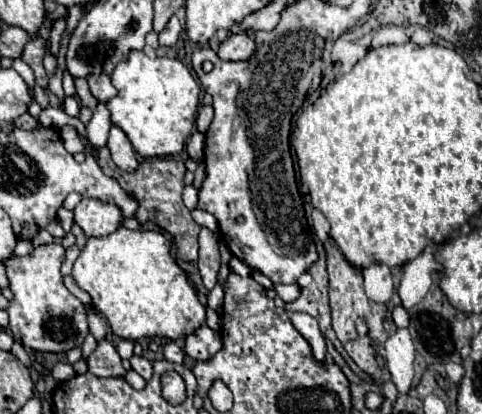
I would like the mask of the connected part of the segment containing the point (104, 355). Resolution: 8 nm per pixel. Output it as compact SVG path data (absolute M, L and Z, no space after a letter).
M104 338L98 342L96 350L86 358L88 370L96 376L124 376L126 370L120 364L120 356L116 348Z

